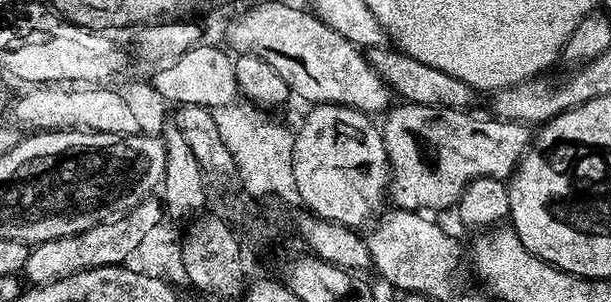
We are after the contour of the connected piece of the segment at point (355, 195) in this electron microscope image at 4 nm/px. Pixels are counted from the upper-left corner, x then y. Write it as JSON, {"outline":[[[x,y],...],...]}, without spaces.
{"outline":[[[315,104],[309,110],[311,112],[303,118],[302,125],[300,125],[299,128],[297,126],[294,132],[295,149],[292,150],[293,173],[296,174],[296,190],[300,192],[301,203],[305,205],[309,211],[316,213],[320,218],[342,224],[345,228],[355,230],[365,229],[367,225],[383,211],[384,205],[382,205],[382,203],[387,203],[388,185],[392,180],[390,163],[386,161],[386,151],[384,150],[384,142],[382,141],[379,125],[377,123],[373,124],[373,122],[370,121],[373,119],[371,119],[367,113],[360,112],[357,108],[349,108],[346,104]]]}

